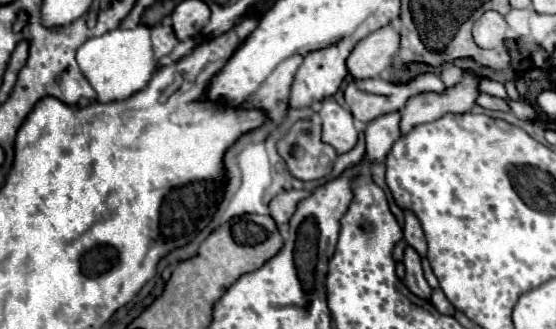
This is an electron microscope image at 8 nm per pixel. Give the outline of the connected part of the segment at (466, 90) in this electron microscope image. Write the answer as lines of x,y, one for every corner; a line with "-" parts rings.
471,71
463,73
463,79
453,85
453,87
445,87
445,91
441,93
417,93
413,97
409,97
409,101
405,103
403,113
403,135
407,131
411,131
415,125
419,123
427,123
427,121
435,121
439,117
443,117
445,113
467,113
471,111
471,107
475,105
477,97
479,97
479,77

